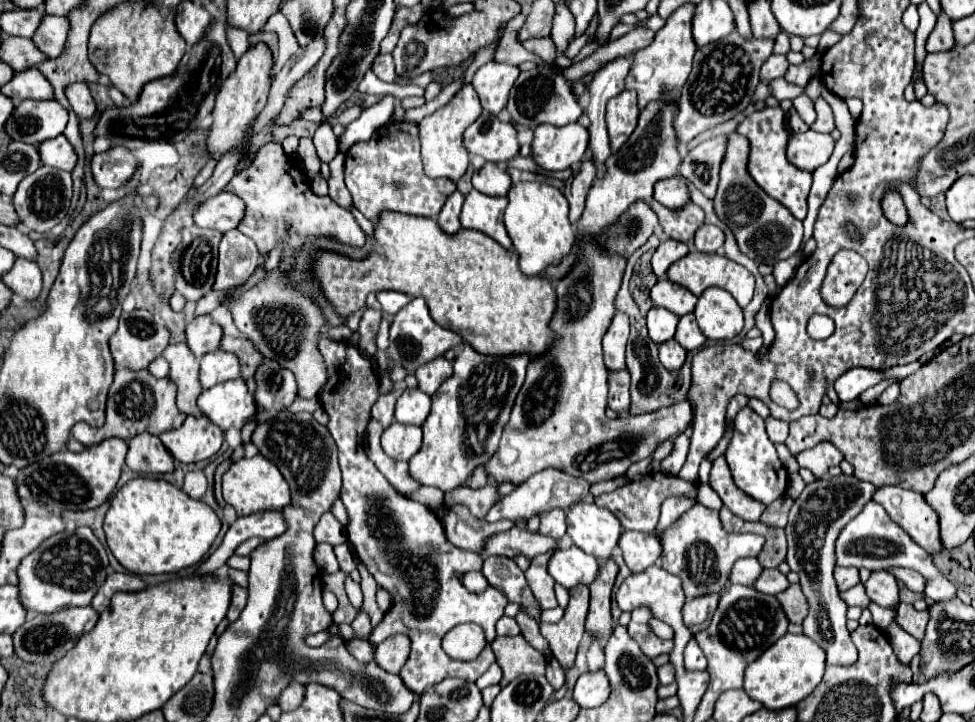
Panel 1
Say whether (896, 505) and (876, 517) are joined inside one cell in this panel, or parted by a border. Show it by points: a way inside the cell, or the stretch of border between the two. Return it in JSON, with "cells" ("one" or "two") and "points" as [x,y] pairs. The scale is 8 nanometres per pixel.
{"cells":"two","points":[[872,499],[881,504],[890,515],[890,518],[896,524],[899,524],[928,554],[934,556]]}

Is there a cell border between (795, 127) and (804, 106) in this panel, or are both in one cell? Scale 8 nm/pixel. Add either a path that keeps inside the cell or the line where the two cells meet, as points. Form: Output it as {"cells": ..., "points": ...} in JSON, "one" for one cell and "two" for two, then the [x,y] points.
{"cells":"two","points":[[793,107],[796,109],[796,112],[798,112],[798,114],[800,115],[800,118],[808,126],[810,126]]}

